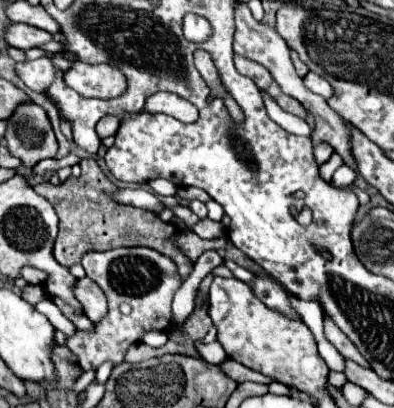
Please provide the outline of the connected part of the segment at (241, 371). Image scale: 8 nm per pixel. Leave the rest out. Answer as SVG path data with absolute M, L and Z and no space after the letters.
M228 358L221 365L221 369L225 371L225 375L229 375L231 379L235 379L237 383L241 383L241 381L257 381L257 383L265 383L265 385L273 383L271 377L265 377L259 371L253 371L253 369L245 367L245 365L241 365L241 363L237 363L237 361L233 361L231 358Z

